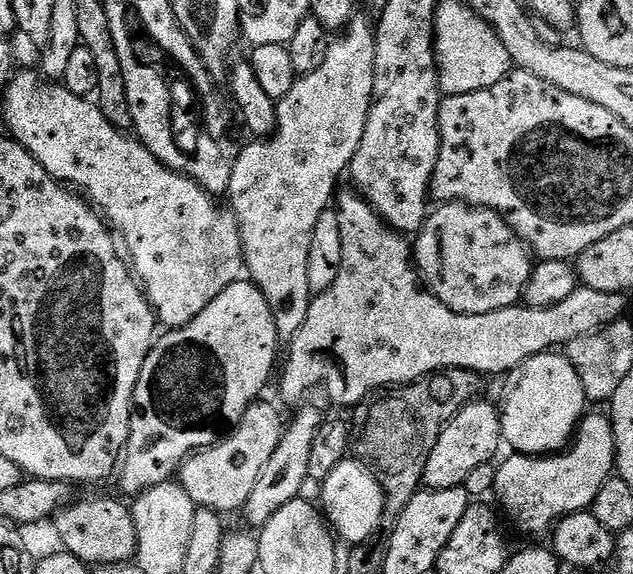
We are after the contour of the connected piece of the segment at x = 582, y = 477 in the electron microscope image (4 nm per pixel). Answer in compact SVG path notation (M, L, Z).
M594 411L588 412L586 416L584 416L583 420L580 421L578 430L571 442L570 445L567 446L566 449L553 453L550 455L528 455L525 453L515 453L511 455L511 458L508 461L499 461L498 469L496 471L496 483L495 488L493 490L494 496L499 496L499 501L503 504L502 512L506 514L508 513L511 516L511 521L516 525L517 528L520 529L523 533L543 533L550 530L556 524L558 524L559 520L563 517L568 517L569 515L573 515L574 513L582 513L584 511L590 510L592 506L595 504L595 500L597 499L597 493L601 491L601 487L605 482L607 482L610 477L616 472L615 468L615 427L610 416L607 417L603 413L594 413Z

